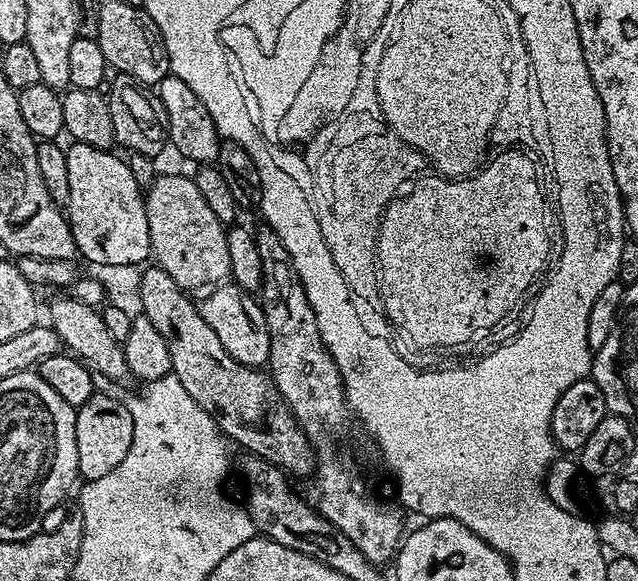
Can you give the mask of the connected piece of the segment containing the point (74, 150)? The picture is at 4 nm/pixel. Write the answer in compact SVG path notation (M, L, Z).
M72 142L70 146L66 148L69 161L69 197L65 204L65 214L71 225L76 252L99 267L134 267L146 264L152 258L152 254L145 191L134 180L126 158L118 159L114 150L102 151L84 143Z

